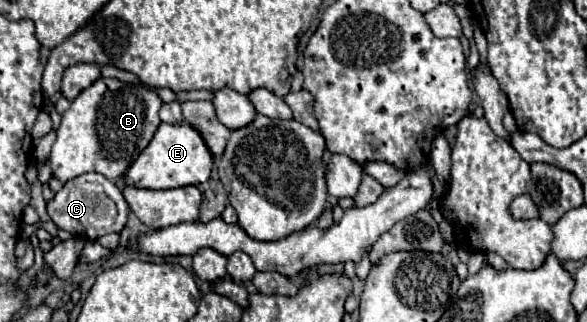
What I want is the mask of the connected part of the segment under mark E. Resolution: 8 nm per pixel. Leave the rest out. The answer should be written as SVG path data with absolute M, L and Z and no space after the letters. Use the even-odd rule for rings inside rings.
M186 122L180 124L160 124L158 132L154 134L152 142L146 150L138 156L134 166L126 172L124 182L136 188L152 188L152 190L168 190L168 188L182 188L182 186L198 186L204 184L214 166L214 156L200 136L200 132Z

